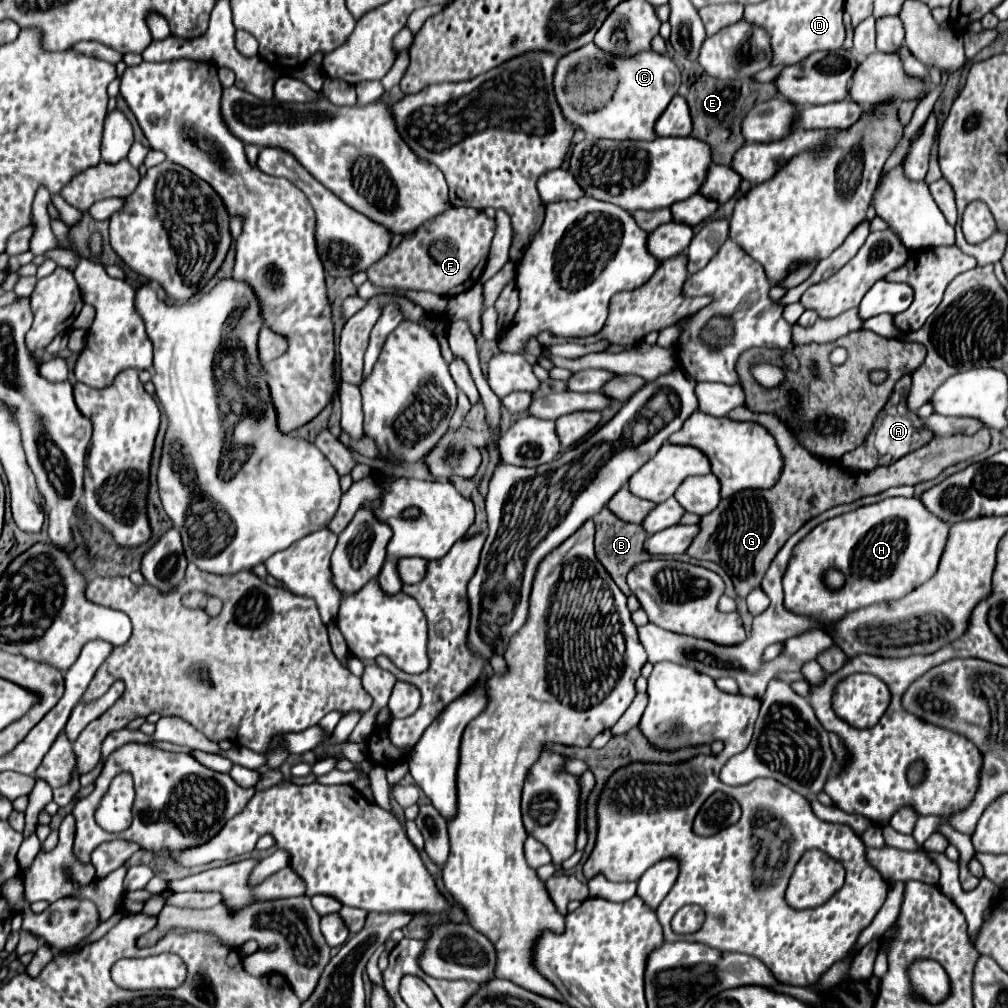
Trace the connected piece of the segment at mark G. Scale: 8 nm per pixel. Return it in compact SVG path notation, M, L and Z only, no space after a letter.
M739 406L739 408L733 408L729 416L731 420L753 420L763 424L777 440L779 450L785 458L781 480L773 488L737 492L729 498L723 498L713 512L705 514L699 524L701 532L697 534L697 538L687 550L691 558L717 562L731 576L737 594L743 598L751 588L759 586L765 570L769 568L771 560L785 544L785 540L791 534L795 534L813 516L837 504L847 504L869 494L879 494L891 486L903 486L903 484L915 486L923 480L933 480L945 468L957 462L969 460L977 454L983 454L989 448L987 430L985 430L985 436L983 436L983 430L979 430L973 436L967 436L967 434L943 436L943 438L933 438L929 444L909 452L907 456L899 458L891 466L879 466L879 468L873 468L871 472L849 472L849 470L843 470L839 460L827 462L827 460L819 460L817 456L811 456L811 452L807 452L795 440L795 432L791 432L791 428L783 424L783 420L779 420L777 416L771 416L769 412L751 412L747 406Z

